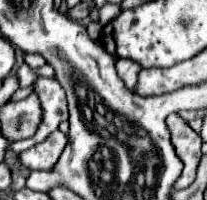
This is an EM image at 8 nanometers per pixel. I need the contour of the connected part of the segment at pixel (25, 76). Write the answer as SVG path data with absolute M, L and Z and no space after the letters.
M24 62L18 66L18 76L20 76L20 86L22 86L22 88L32 86L32 82L36 82L36 80L34 80L34 78L36 78L36 72L34 72L30 66L26 66Z

